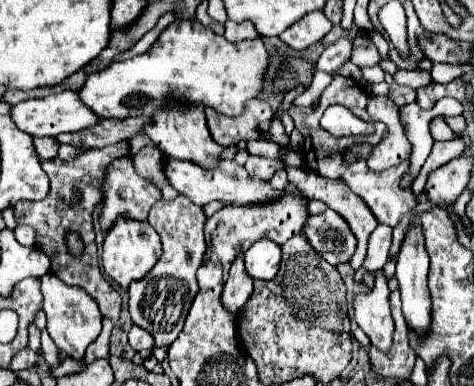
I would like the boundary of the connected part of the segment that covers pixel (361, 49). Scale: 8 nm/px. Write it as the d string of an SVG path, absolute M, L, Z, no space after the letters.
M363 30L359 32L359 38L355 42L351 62L357 64L357 66L377 66L377 64L381 64L381 56L379 56L375 44L371 40L363 40L361 34L363 34Z

